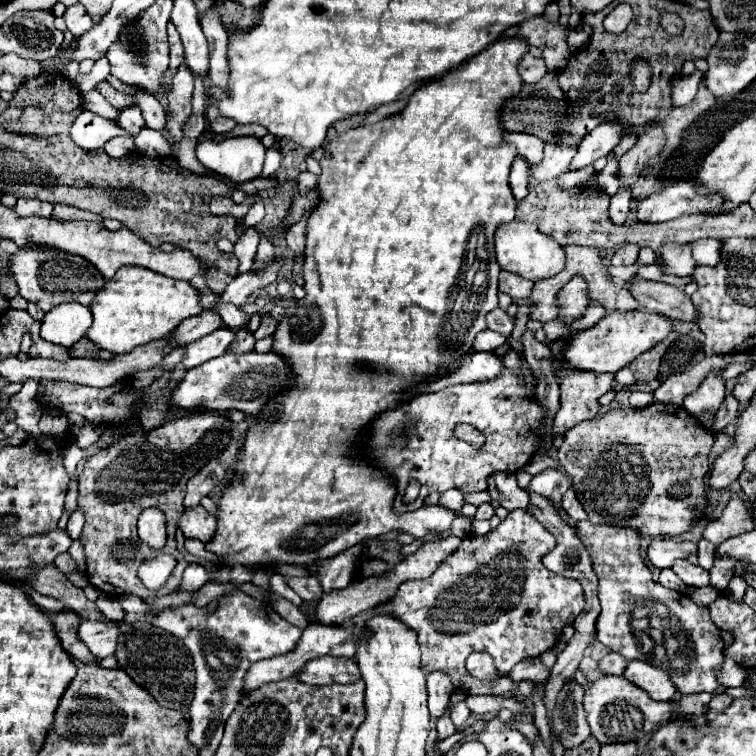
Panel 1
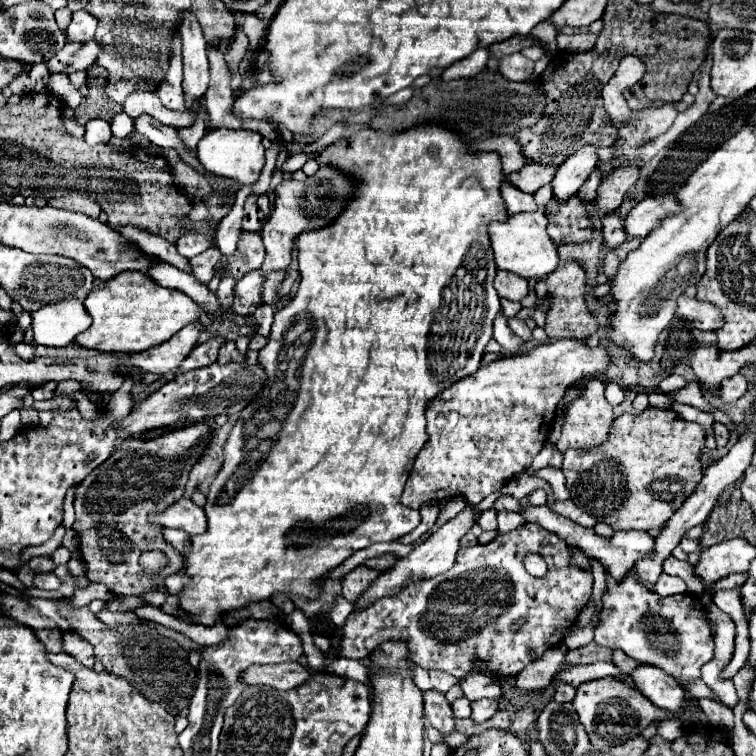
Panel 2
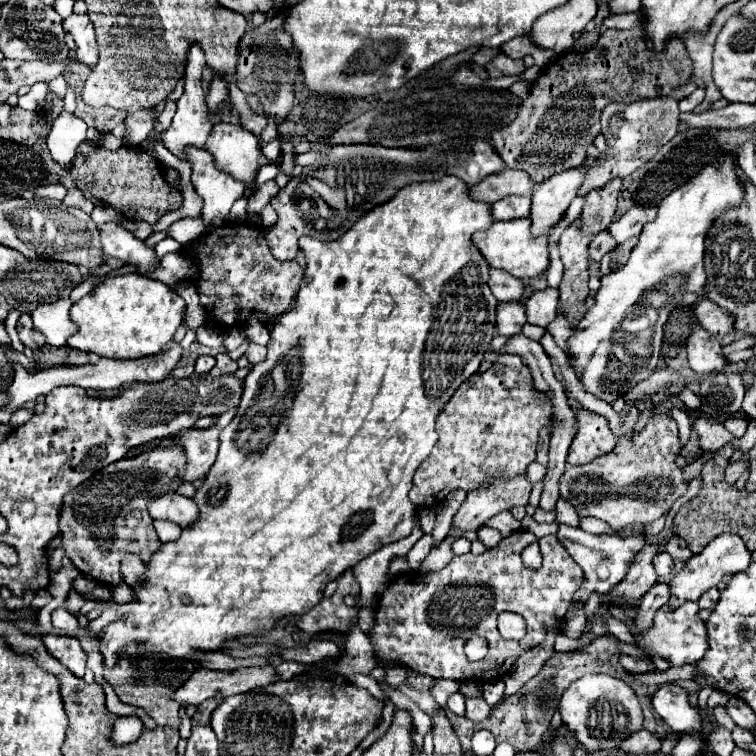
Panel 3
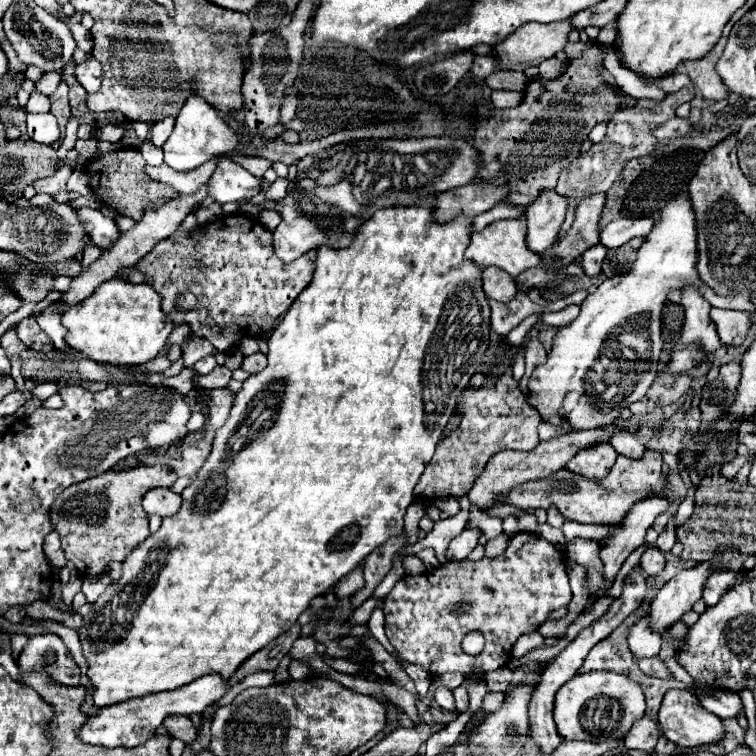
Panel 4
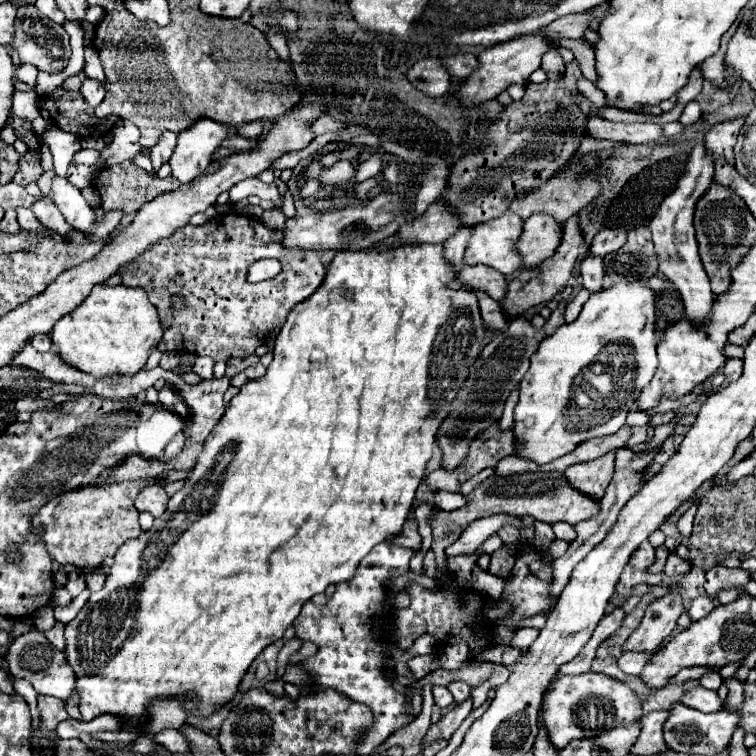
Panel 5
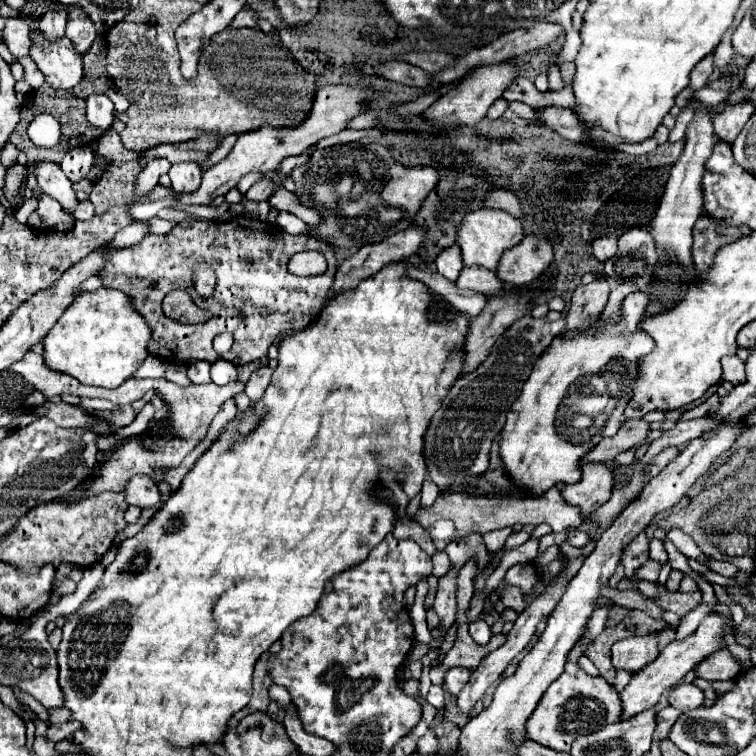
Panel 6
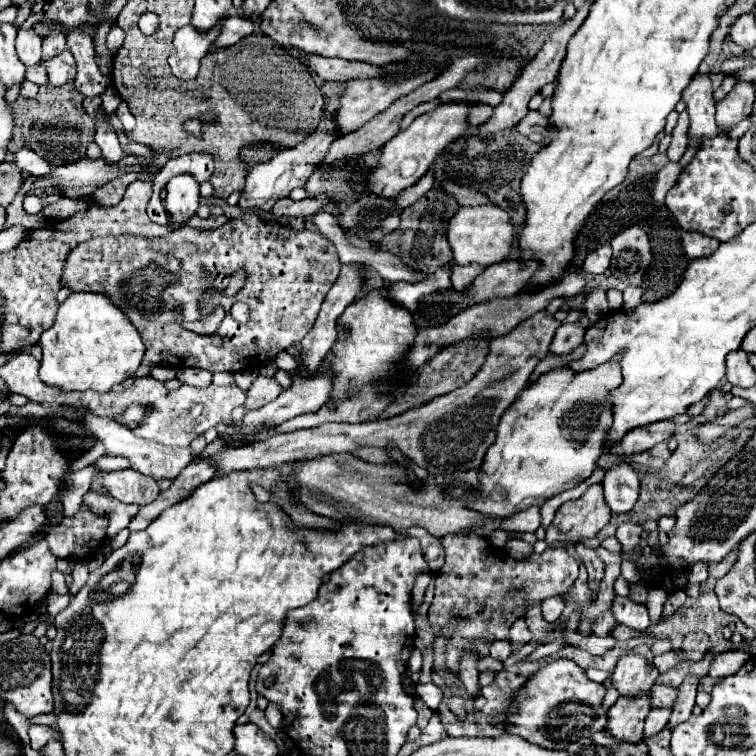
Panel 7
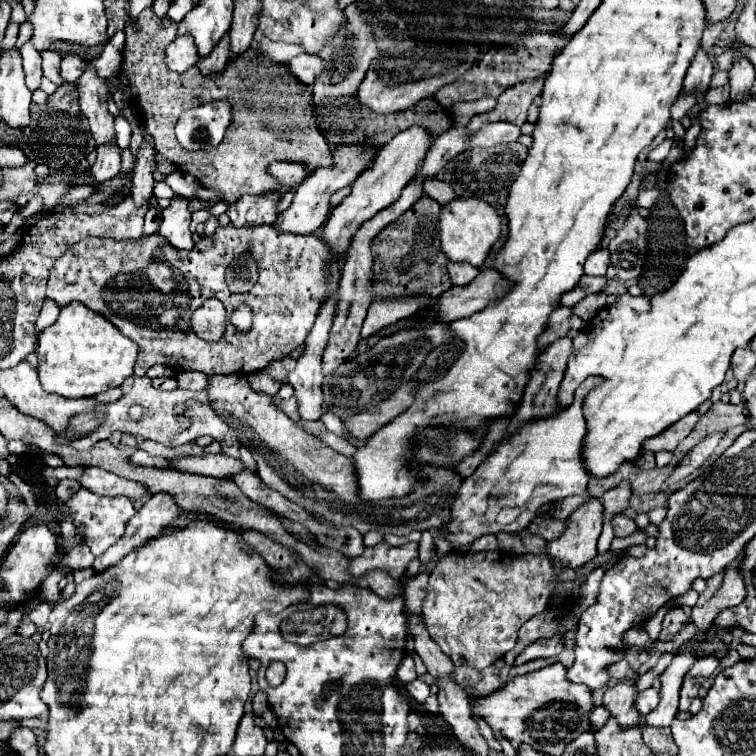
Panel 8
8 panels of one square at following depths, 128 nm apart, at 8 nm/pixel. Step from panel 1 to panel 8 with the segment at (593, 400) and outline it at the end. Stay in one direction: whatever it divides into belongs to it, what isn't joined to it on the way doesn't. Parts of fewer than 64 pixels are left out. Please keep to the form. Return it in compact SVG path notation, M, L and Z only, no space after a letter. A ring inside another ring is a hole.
M594 498L592 502L572 512L568 520L568 528L558 540L548 542L548 556L550 560L554 560L554 570L562 570L562 568L574 570L588 564L592 558L596 558L596 542L598 542L600 532L602 532L602 504L598 498Z

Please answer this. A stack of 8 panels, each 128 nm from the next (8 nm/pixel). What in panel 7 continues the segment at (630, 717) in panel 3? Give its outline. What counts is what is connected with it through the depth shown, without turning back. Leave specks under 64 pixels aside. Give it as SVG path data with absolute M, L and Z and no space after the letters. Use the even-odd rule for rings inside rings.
M552 660L544 664L538 672L530 674L528 680L516 690L512 698L512 710L506 712L506 732L516 734L532 744L538 744L542 748L552 748L552 750L566 750L574 740L592 736L594 732L604 730L606 726L606 710L602 708L602 698L606 694L604 684L596 684L588 680L584 670L576 666L572 660Z

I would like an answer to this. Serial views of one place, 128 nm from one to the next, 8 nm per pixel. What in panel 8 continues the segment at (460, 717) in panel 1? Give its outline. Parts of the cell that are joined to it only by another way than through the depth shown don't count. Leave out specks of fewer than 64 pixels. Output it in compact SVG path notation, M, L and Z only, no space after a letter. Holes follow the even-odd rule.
M416 678L416 680L412 680L412 682L404 684L404 686L406 686L408 694L410 694L414 700L418 700L418 702L426 702L426 698L430 696L430 686L424 684L420 678Z

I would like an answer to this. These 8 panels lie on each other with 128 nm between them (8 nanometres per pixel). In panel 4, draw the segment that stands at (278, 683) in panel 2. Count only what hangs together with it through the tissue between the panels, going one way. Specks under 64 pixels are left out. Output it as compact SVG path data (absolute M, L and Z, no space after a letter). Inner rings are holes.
M208 674L202 676L186 686L180 686L176 690L170 692L156 692L152 696L144 696L144 698L132 698L108 708L102 708L96 716L88 718L78 736L80 740L84 740L86 744L96 744L96 746L106 746L106 748L116 748L116 746L124 746L124 748L134 748L144 744L148 738L152 738L156 734L156 728L164 722L164 718L172 716L190 716L190 714L200 714L204 712L206 706L218 702L230 688L230 682L222 680L216 674Z

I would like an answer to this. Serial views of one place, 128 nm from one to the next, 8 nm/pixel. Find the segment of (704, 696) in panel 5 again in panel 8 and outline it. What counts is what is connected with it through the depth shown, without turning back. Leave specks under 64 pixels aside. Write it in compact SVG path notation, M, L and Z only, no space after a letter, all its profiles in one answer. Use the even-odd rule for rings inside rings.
M648 688L648 690L644 690L644 692L640 692L640 694L636 696L634 706L636 706L636 710L638 710L642 716L646 716L646 714L650 714L650 712L656 708L658 702L660 702L660 694L656 692L656 688Z

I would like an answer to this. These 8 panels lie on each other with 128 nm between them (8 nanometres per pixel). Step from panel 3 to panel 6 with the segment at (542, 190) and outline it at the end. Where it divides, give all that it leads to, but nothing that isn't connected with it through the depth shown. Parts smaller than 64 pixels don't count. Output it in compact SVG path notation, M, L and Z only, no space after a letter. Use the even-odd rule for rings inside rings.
M526 236L518 246L504 252L496 276L508 286L528 286L552 264L552 244L540 236Z

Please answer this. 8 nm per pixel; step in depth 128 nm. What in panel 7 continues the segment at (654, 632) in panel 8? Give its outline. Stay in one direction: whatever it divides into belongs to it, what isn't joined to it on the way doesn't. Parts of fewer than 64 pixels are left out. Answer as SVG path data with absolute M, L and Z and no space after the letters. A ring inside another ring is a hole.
M660 586L648 590L646 608L648 608L648 614L650 614L650 622L652 622L652 624L658 624L658 620L660 620L660 616L662 616L664 602L666 602L666 596L668 596L668 592L666 592L664 588L660 588Z

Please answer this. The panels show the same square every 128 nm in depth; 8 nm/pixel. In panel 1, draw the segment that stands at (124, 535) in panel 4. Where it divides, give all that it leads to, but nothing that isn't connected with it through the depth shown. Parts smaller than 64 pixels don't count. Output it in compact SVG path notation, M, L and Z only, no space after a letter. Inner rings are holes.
M212 412L184 414L182 418L172 420L166 426L160 426L152 432L126 434L118 442L110 444L106 450L86 460L86 470L82 472L78 486L78 510L86 518L80 534L80 544L86 550L86 562L88 562L86 574L92 586L112 596L134 594L138 598L162 596L178 588L182 572L188 566L188 560L178 552L174 540L176 520L184 510L182 500L184 500L186 482L208 460L212 460L226 448L226 444L230 442L228 428L230 420L220 414ZM146 508L158 508L164 512L168 542L162 548L162 552L172 554L178 560L172 576L158 592L148 590L136 574L144 558L152 554L152 548L144 544L136 532L136 520L140 512Z

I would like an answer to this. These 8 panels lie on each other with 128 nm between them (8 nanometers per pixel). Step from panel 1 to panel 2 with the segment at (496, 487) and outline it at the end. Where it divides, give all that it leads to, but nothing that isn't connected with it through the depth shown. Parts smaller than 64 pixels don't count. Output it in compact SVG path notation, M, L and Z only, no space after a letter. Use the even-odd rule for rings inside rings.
M528 506L528 508L522 510L522 516L524 516L526 522L536 522L542 528L546 528L548 532L554 532L568 546L574 546L576 550L580 550L588 560L598 560L604 566L604 570L610 576L614 576L614 580L624 580L624 576L628 576L628 572L632 570L634 562L640 560L642 556L646 556L652 550L652 546L654 546L654 540L652 540L652 536L648 532L636 532L636 530L614 532L612 538L604 538L604 536L596 534L594 530L588 530L588 528L584 528L584 526L580 526L580 524L564 518L564 516L554 514L548 506L540 506L540 508Z

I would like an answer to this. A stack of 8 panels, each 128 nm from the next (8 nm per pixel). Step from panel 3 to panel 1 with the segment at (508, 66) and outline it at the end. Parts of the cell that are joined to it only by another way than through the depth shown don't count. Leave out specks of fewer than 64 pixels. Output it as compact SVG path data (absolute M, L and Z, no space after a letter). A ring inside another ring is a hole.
M524 54L520 58L520 64L518 64L518 72L520 72L520 78L528 84L532 82L538 82L548 70L546 70L546 64L542 58L534 58L530 54Z

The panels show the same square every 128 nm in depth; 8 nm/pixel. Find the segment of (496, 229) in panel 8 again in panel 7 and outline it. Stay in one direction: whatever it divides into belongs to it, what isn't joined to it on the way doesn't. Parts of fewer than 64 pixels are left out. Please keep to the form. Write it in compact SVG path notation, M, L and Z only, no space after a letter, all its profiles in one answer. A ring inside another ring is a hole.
M484 204L484 206L474 206L474 208L458 208L456 214L450 220L448 226L448 242L454 254L456 264L480 264L480 266L490 266L496 262L502 262L514 242L514 230L510 224L508 212L494 204Z

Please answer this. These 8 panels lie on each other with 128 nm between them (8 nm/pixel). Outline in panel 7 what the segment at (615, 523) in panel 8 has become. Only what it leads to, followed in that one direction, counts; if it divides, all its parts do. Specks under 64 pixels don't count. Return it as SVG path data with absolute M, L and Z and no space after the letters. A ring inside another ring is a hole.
M624 522L618 526L616 538L620 540L624 554L632 554L636 550L636 546L640 542L640 534L642 534L642 528L634 522Z

